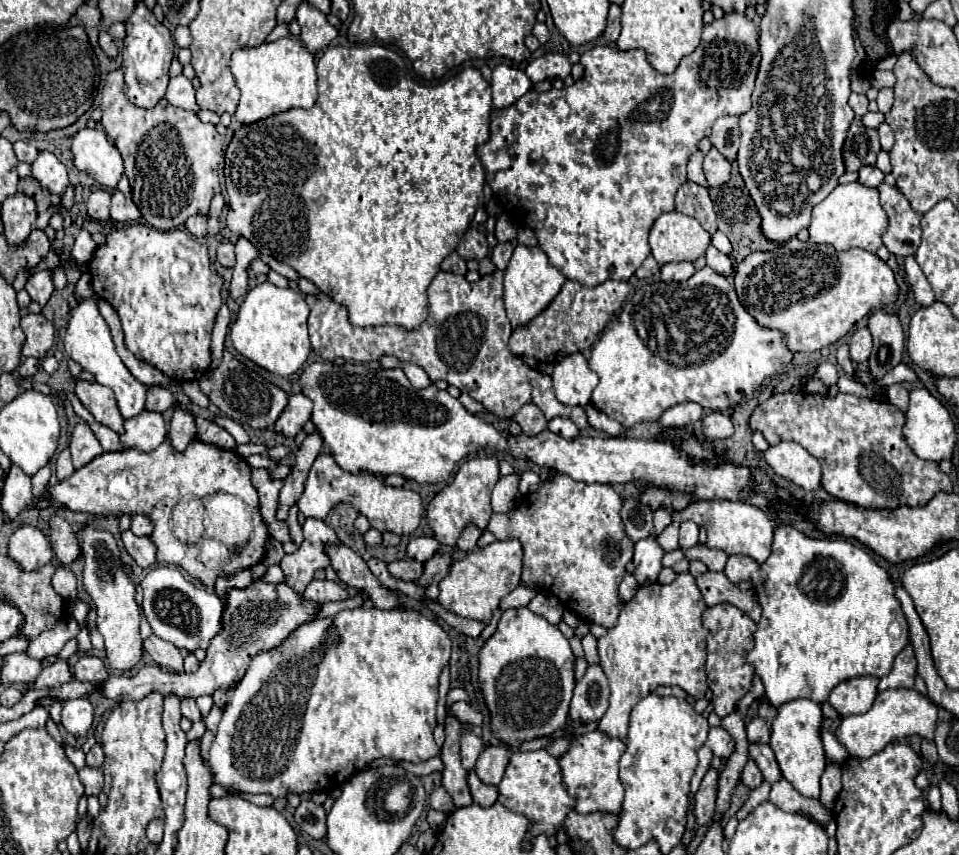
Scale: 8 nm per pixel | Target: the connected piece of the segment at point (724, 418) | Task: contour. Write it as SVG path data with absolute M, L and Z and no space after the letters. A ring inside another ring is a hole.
M721 411L703 415L703 435L705 439L727 439L733 435L733 423L729 415Z

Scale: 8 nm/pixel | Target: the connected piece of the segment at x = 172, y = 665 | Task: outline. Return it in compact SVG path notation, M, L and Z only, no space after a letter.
M149 637L143 647L159 667L167 667L173 673L183 673L183 657L173 643L159 637Z

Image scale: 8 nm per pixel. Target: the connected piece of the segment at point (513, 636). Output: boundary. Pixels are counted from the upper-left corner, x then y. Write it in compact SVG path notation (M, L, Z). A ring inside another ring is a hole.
M527 607L503 611L497 631L479 651L479 689L491 715L491 733L509 747L519 747L525 741L555 733L567 721L569 703L575 689L575 655L567 637L557 629L557 625L551 625L547 619L539 617Z

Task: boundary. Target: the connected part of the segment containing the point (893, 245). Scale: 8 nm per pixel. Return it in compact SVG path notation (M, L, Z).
M883 183L879 187L881 193L881 205L889 217L889 229L883 235L883 245L893 255L915 255L919 243L921 243L921 227L919 221L923 215L915 213L905 199L905 195L897 187L889 187Z

